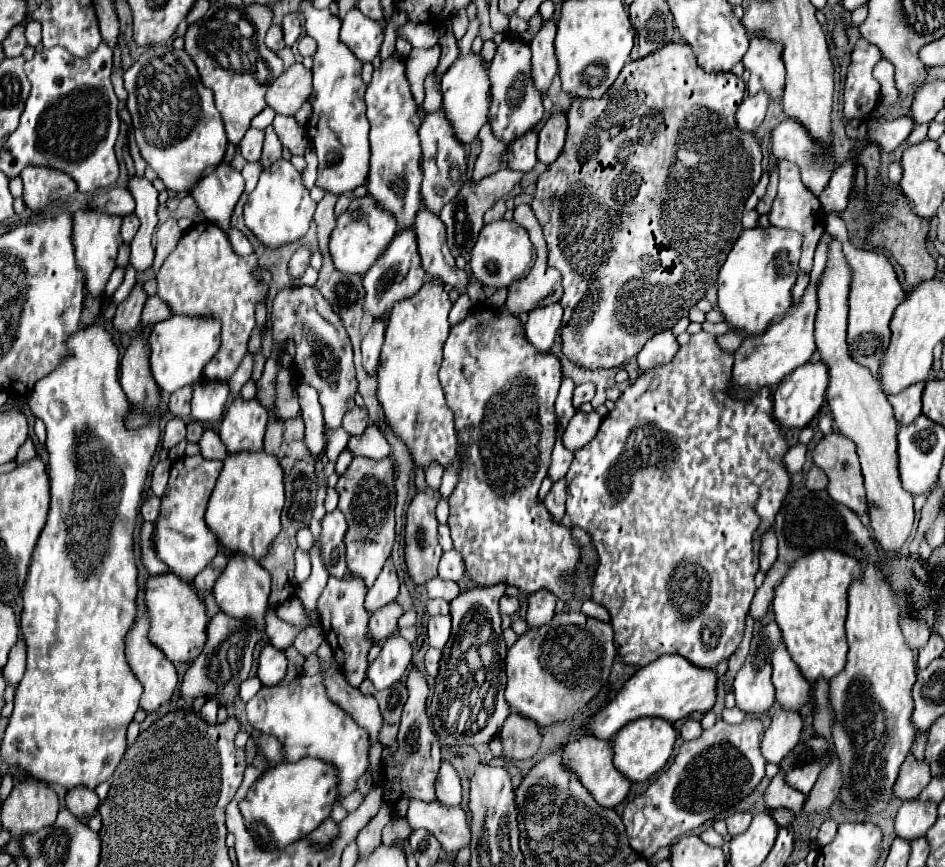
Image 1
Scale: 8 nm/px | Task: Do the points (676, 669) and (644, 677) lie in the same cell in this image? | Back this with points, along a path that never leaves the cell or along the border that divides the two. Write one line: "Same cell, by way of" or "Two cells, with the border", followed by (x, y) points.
Same cell, by way of (660, 674)

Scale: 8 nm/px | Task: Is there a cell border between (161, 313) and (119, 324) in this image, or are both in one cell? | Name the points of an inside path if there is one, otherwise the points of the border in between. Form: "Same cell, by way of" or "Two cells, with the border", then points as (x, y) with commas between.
Two cells, with the border (141, 328), (140, 321), (142, 311), (148, 297)

